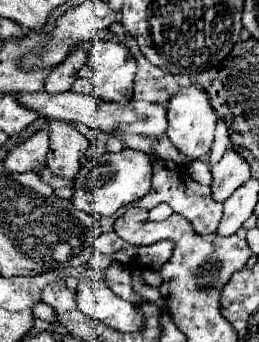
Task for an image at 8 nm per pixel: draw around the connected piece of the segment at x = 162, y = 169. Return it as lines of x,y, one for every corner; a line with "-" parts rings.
162,162
162,166
154,166
152,188
150,188
150,192
146,196
142,196
142,200
136,200
134,206
150,210
158,202
166,202
166,204
170,204
170,208
174,212
186,216
194,224
194,230
198,234
212,234
212,232
216,232
218,222
222,218
222,204
212,200
210,188
198,184
196,180
192,180
188,170
184,166
180,166
180,164
174,164
174,162

